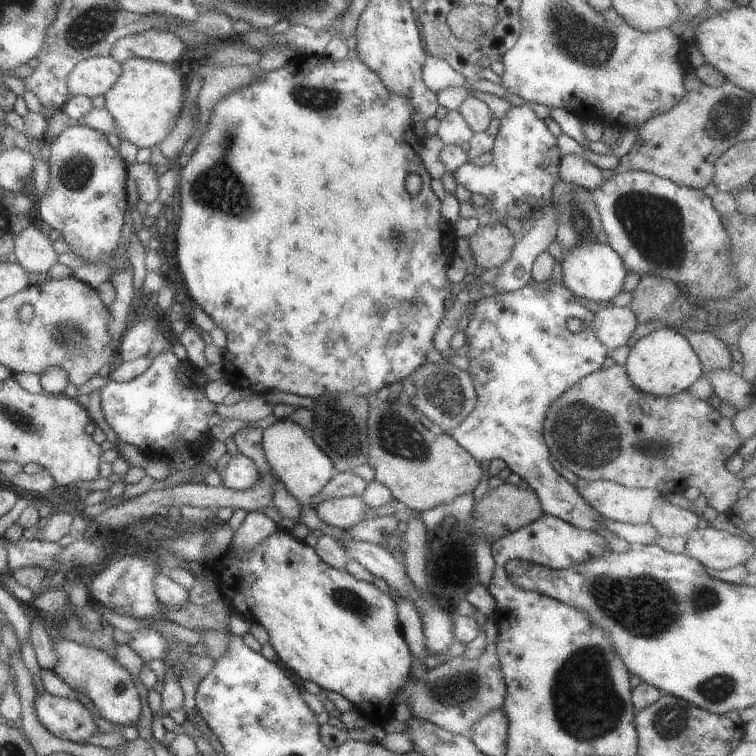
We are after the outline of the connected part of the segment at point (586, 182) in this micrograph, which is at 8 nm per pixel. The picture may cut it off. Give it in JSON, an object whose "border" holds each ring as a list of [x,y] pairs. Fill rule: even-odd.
{"border":[[[569,154],[559,158],[556,172],[557,179],[574,183],[587,190],[598,187],[610,176],[611,172],[607,172],[607,169],[601,170],[584,157]]]}

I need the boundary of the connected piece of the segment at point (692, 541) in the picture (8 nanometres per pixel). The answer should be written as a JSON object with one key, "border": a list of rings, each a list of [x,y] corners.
{"border":[[[708,525],[705,528],[691,529],[685,537],[681,554],[711,570],[742,565],[754,552],[752,543],[746,537],[731,535]]]}

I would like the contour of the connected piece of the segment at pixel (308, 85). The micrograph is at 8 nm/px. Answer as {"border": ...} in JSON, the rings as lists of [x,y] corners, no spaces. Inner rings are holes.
{"border":[[[307,55],[305,60],[301,60],[300,66],[290,60],[283,67],[273,70],[271,72],[263,71],[257,65],[251,64],[250,67],[255,67],[258,72],[253,82],[246,87],[240,88],[235,92],[226,94],[220,98],[213,106],[211,114],[207,120],[207,130],[201,135],[198,143],[195,146],[192,154],[184,159],[178,171],[177,192],[179,192],[179,211],[177,220],[177,230],[175,230],[175,248],[176,258],[183,282],[187,288],[189,296],[195,301],[199,307],[211,320],[215,326],[221,328],[225,332],[226,344],[224,349],[224,361],[222,368],[227,379],[235,388],[247,388],[250,392],[269,392],[271,390],[278,390],[287,394],[295,394],[297,396],[309,396],[312,399],[317,399],[323,396],[326,392],[337,397],[338,395],[353,395],[366,397],[371,392],[377,392],[382,386],[389,386],[391,389],[395,388],[402,379],[407,378],[419,365],[425,362],[427,352],[434,348],[432,340],[439,321],[443,318],[444,312],[447,309],[449,302],[449,281],[446,279],[445,264],[447,264],[447,256],[441,253],[441,244],[443,244],[443,226],[445,220],[439,214],[440,201],[437,196],[433,194],[430,187],[430,176],[425,170],[423,163],[419,161],[418,152],[423,144],[423,138],[419,137],[413,132],[412,124],[410,122],[411,106],[406,95],[391,93],[383,86],[382,80],[371,72],[359,60],[345,57],[342,60],[332,61],[326,56]],[[414,172],[421,178],[421,187],[417,194],[409,195],[405,191],[403,182],[405,176]]]}

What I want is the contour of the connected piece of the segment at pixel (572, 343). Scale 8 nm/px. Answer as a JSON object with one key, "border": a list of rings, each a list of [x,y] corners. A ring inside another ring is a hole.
{"border":[[[531,278],[520,289],[497,296],[489,295],[475,304],[464,330],[467,343],[461,350],[468,360],[466,371],[476,396],[474,407],[457,426],[446,433],[477,462],[487,459],[491,461],[493,458],[503,460],[510,472],[527,482],[528,488],[537,495],[545,515],[560,518],[578,529],[593,531],[600,527],[603,530],[601,522],[604,518],[572,484],[551,467],[550,452],[542,437],[542,426],[549,404],[577,380],[601,367],[605,357],[609,356],[609,352],[590,329],[593,313],[583,304],[575,302],[574,297],[562,284],[553,284],[550,279],[536,282]],[[567,318],[578,318],[583,321],[585,328],[579,332],[570,332],[565,327]]]}

